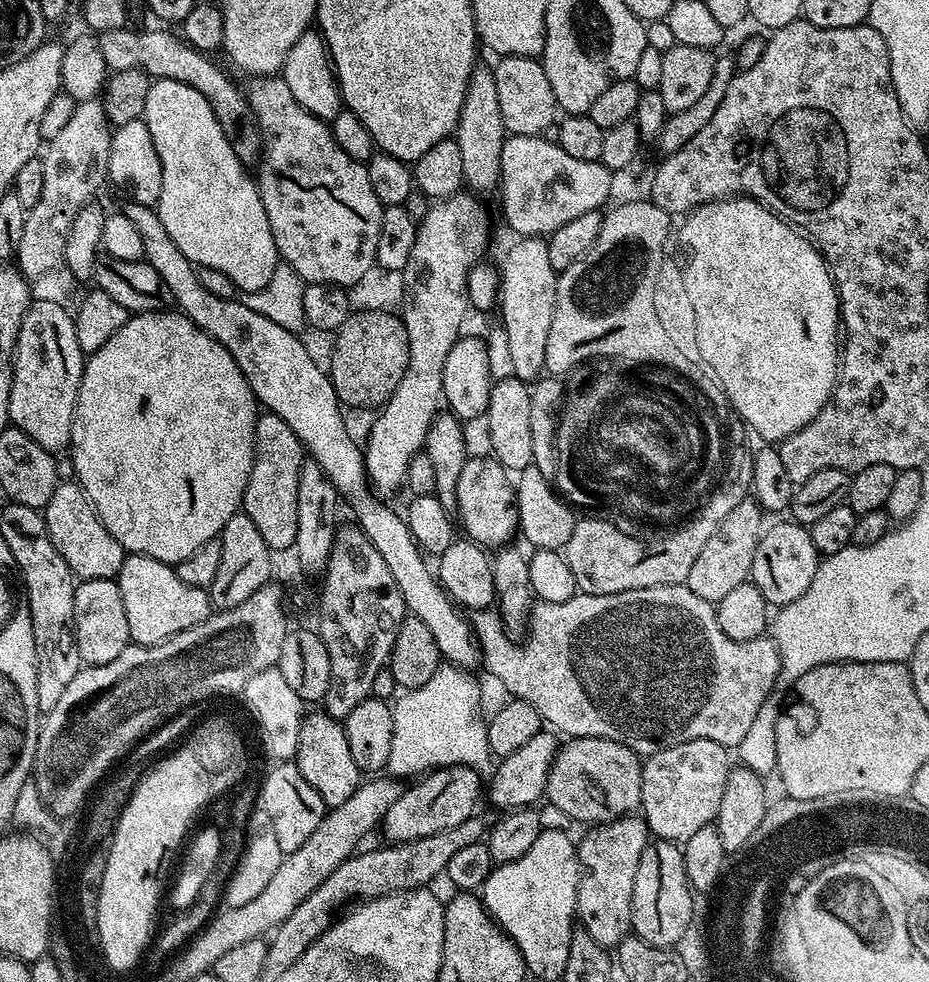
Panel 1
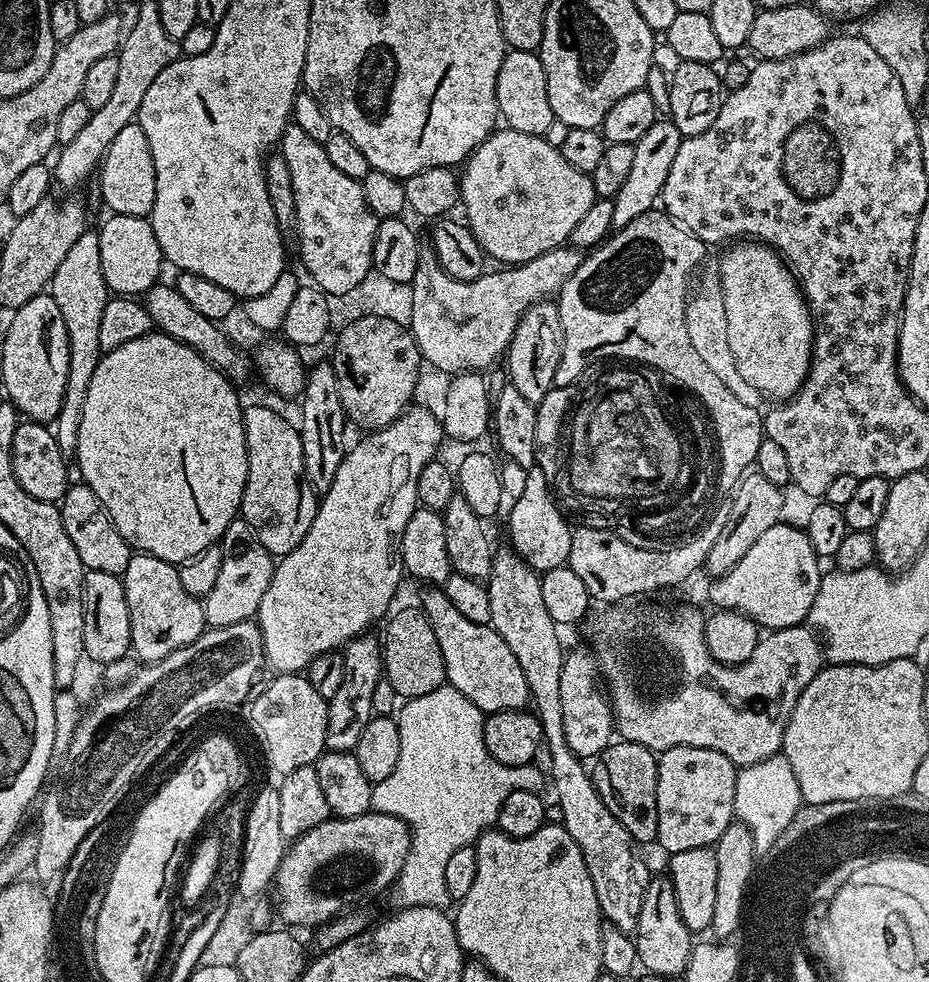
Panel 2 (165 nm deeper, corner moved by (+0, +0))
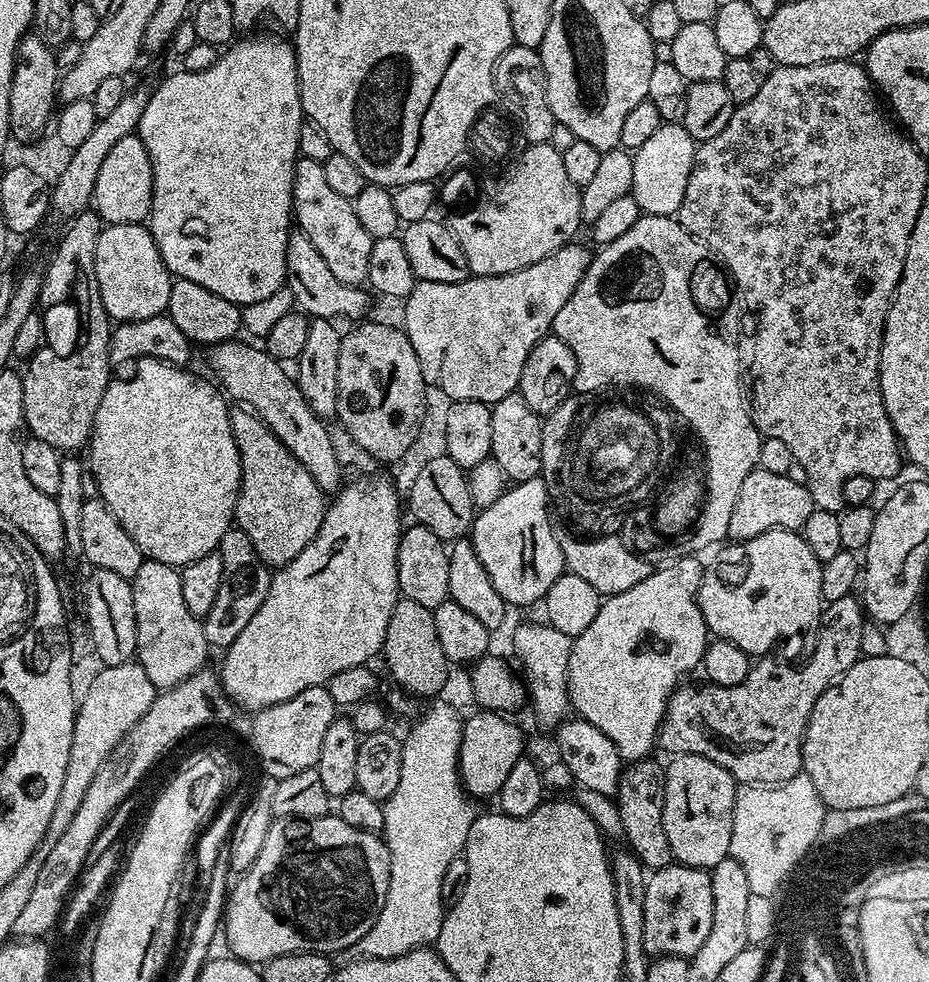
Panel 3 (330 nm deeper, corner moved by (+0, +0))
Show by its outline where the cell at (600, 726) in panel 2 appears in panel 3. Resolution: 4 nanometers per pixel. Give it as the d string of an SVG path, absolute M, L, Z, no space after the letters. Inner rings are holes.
M683 556L681 560L669 562L649 571L648 576L642 578L642 582L638 582L638 586L630 586L630 590L622 590L622 594L607 597L601 603L598 614L594 617L594 622L590 622L590 626L586 626L586 630L582 630L582 634L578 634L573 639L572 649L570 650L570 666L568 667L568 698L571 707L575 711L577 708L580 711L577 713L582 714L582 719L598 726L598 730L602 730L602 734L606 734L606 738L610 738L610 742L614 742L621 761L643 760L653 755L652 747L654 749L657 747L660 724L663 722L668 709L669 698L677 688L681 687L683 680L680 679L683 678L684 672L690 671L691 668L699 669L701 667L704 651L708 649L710 633L706 622L702 618L702 610L698 603L700 580L704 577L704 568L698 561L699 559L696 556Z

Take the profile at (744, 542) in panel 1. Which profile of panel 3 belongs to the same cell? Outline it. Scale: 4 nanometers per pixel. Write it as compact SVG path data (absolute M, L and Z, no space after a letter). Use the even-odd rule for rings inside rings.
M757 466L753 468L750 474L746 474L746 478L738 490L738 502L734 502L734 510L730 513L728 540L739 542L750 538L758 538L758 534L766 534L776 528L784 528L788 532L803 529L806 518L810 518L813 507L812 496L805 485L799 485L784 474L772 474L768 470Z

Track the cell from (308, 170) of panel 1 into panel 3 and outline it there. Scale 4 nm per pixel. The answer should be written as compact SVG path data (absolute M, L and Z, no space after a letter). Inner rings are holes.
M297 159L292 183L292 211L299 231L314 242L318 254L322 254L326 267L334 273L338 282L360 286L367 281L373 238L366 234L362 222L358 222L352 201L342 198L342 194L337 194L327 184L321 161Z

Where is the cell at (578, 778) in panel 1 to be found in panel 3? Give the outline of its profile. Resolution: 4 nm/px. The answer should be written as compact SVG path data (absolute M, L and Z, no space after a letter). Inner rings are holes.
M656 758L633 760L621 771L614 797L621 812L622 826L625 827L627 847L648 870L665 868L667 864L673 863L670 841L666 838L666 830L662 826L664 774L665 769Z

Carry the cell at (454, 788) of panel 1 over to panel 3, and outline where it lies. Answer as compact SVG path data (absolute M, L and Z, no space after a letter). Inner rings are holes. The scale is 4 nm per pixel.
M339 814L313 820L276 818L266 834L266 842L262 842L262 850L258 850L258 858L237 880L234 890L227 895L222 921L222 936L228 939L232 951L229 953L235 959L260 966L295 952L333 954L351 944L359 945L366 930L374 926L390 886L390 854L383 835L350 826Z

